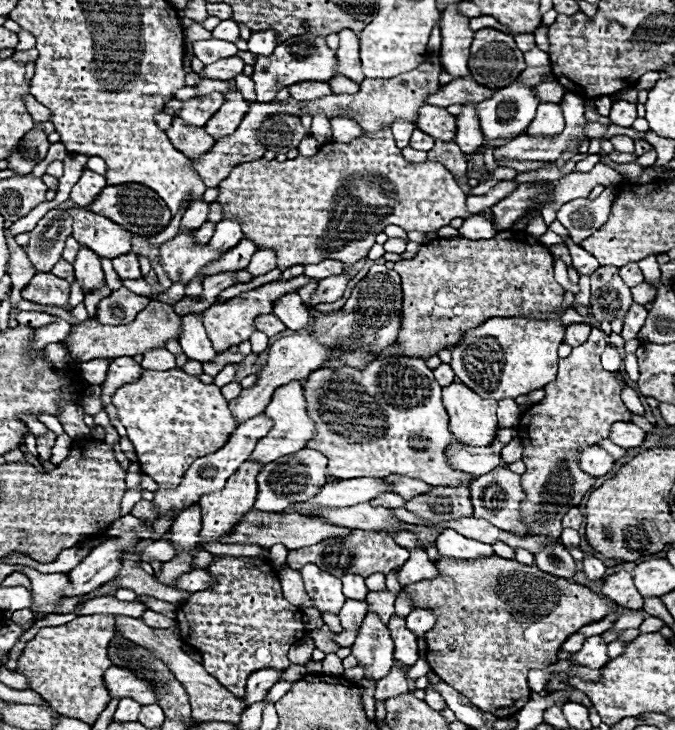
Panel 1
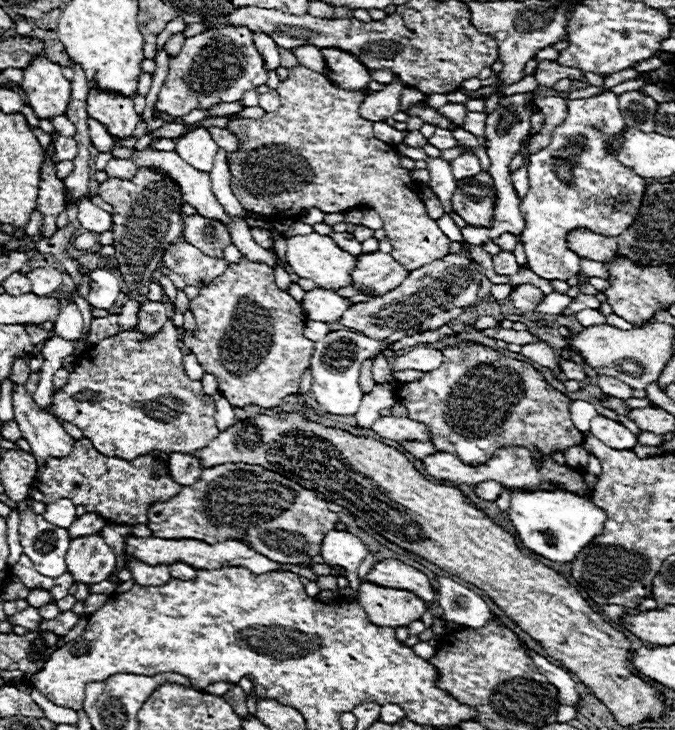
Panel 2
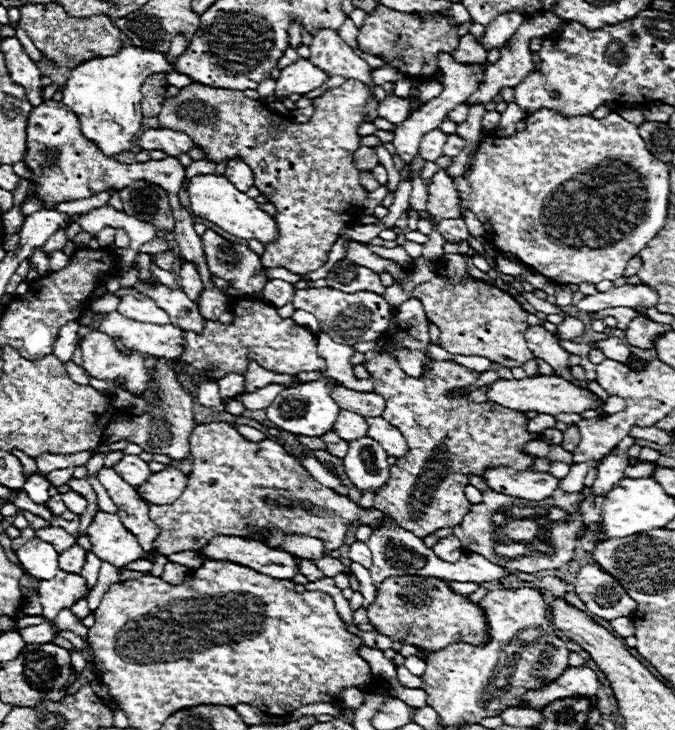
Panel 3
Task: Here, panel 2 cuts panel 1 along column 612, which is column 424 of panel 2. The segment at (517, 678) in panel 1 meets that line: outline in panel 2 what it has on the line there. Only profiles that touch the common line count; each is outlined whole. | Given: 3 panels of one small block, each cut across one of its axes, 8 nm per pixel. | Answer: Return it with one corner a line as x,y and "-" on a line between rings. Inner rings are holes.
372,582
360,584
358,602
362,602
370,622
392,628
408,626
410,622
420,620
420,616
428,610
426,602
418,600
416,594
410,594
408,590
388,590

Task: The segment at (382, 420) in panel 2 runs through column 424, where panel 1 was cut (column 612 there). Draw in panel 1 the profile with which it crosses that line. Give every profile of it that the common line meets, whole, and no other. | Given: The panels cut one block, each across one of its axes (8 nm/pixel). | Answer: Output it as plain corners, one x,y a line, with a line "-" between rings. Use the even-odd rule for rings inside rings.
616,422
616,426
612,426
612,432
610,432
610,440
626,450
640,448
644,438
646,438
646,432
632,422

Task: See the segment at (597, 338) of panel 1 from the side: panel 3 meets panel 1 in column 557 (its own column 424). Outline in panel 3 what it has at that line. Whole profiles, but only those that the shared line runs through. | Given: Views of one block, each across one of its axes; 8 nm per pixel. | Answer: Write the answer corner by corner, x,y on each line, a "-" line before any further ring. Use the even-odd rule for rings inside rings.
380,354
372,360
368,360
366,370
370,372
370,380
374,382
374,392
382,394
386,400
386,410
382,418
386,418
392,426
398,426
402,430
402,436
406,438
406,444
410,446
410,452
406,458
400,458
396,466
390,468
390,480
380,490
380,494
374,498
374,508
384,510
392,514
398,524
412,534
418,534
418,538
426,538
430,532
438,528
452,528
462,522
462,516
468,512
470,502
464,496
464,486
468,484
466,474
482,474
490,466
510,466
514,470
528,470
528,466
534,462
534,458
526,456
522,452
522,444
536,438
538,434
526,432
526,416
518,410
504,408
496,402
466,402
466,396
460,398
448,398
446,392
452,388
468,386
478,380
478,372
468,370
452,360
436,360
432,362
432,372
426,378
410,378
396,362
396,358

